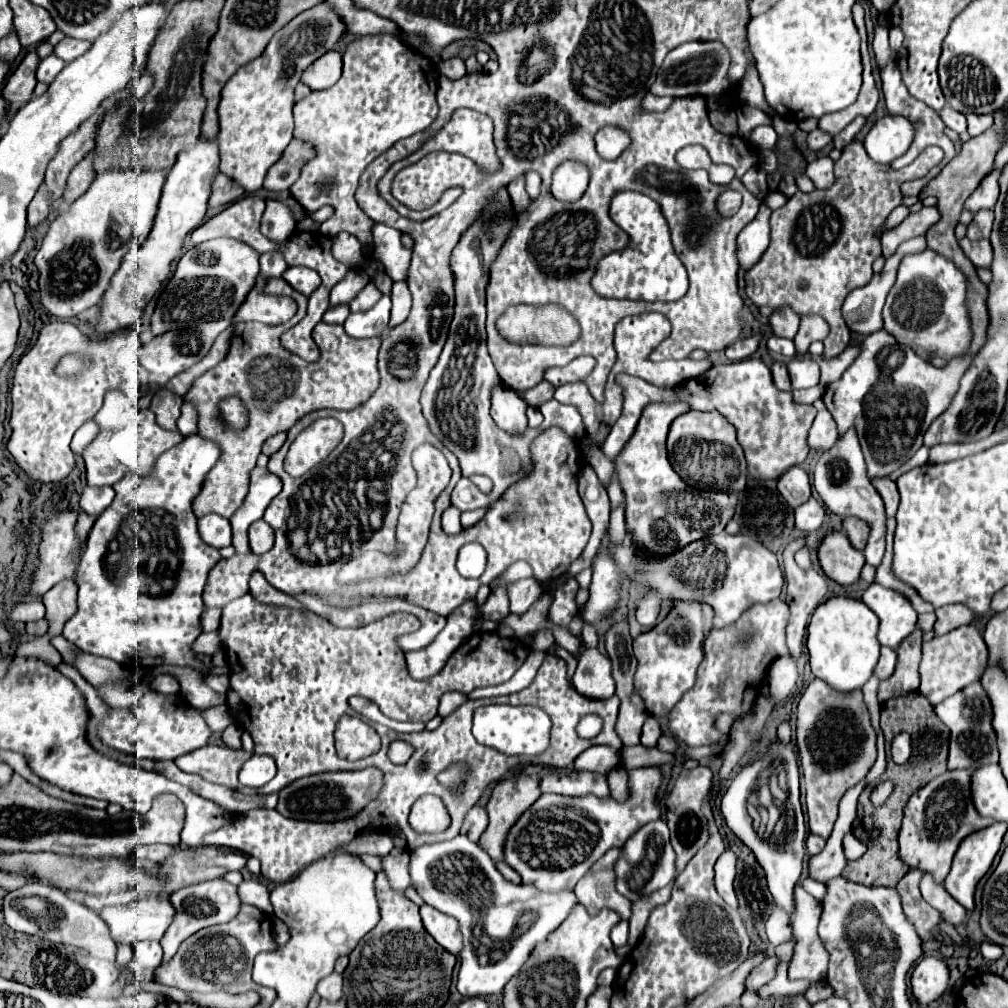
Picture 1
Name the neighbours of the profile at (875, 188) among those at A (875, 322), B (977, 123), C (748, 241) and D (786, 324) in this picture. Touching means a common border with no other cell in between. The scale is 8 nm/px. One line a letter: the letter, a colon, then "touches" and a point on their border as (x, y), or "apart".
A: touches (845, 298)
B: apart
C: touches (769, 242)
D: touches (790, 308)

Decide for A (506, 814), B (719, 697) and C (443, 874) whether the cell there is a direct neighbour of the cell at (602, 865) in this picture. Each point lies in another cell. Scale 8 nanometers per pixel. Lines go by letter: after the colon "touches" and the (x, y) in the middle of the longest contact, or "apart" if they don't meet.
A: apart
B: apart
C: touches (576, 896)

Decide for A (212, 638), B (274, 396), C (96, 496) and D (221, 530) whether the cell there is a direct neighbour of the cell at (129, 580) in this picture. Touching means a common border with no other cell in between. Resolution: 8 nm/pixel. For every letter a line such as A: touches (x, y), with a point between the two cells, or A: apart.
A: touches (195, 641)
B: touches (209, 472)
C: touches (109, 504)
D: touches (203, 539)

